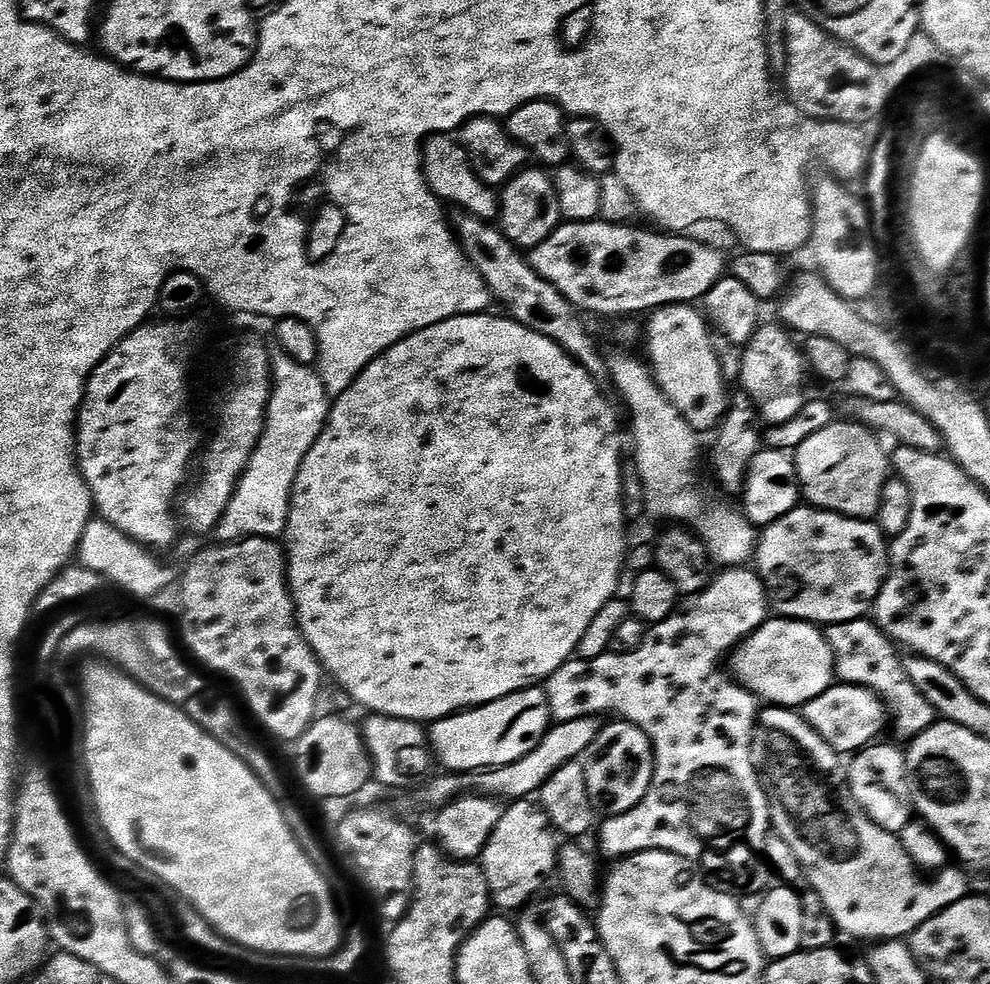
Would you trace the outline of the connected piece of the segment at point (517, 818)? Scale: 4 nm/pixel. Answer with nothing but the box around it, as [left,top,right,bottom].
[478,799,557,913]

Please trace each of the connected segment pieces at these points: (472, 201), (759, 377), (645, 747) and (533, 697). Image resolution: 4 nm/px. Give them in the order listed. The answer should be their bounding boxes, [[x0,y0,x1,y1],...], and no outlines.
[[424,134,500,222],[738,323,806,426],[582,718,652,817],[430,686,552,774]]

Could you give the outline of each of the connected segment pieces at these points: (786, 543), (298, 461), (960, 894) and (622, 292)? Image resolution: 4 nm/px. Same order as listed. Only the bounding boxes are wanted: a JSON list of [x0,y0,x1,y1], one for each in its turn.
[[754,506,890,626],[214,350,330,544],[752,706,973,942],[528,218,728,316]]

